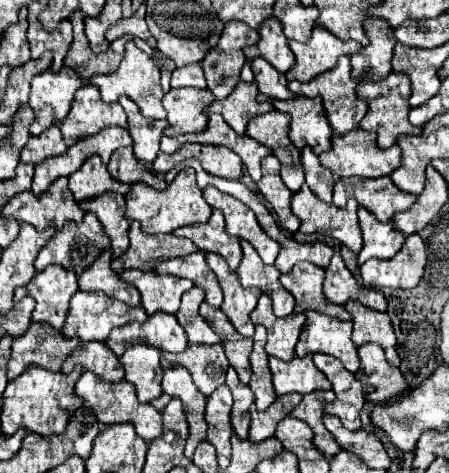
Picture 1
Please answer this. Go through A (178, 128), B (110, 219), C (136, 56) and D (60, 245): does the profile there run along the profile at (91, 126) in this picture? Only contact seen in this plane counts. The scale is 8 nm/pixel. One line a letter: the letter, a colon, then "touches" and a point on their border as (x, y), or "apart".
A: apart
B: apart
C: touches (100, 94)
D: apart

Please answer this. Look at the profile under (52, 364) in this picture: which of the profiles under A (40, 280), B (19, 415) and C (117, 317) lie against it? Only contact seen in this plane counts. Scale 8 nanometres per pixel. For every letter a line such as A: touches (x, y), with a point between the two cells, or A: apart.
A: touches (47, 323)
B: touches (36, 365)
C: touches (70, 337)

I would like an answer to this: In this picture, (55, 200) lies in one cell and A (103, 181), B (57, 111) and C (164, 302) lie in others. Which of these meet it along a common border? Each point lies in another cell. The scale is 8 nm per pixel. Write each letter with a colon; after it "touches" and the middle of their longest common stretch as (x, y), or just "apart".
A: touches (71, 192)
B: apart
C: apart

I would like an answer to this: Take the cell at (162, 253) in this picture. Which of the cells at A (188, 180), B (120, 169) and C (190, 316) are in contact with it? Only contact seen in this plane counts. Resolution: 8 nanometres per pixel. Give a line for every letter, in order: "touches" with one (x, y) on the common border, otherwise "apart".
A: touches (149, 233)
B: apart
C: apart

